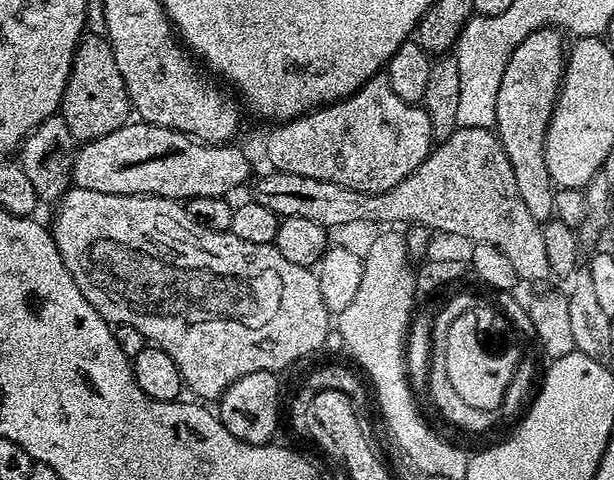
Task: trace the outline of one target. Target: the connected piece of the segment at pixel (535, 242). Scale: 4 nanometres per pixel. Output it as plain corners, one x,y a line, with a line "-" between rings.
458,126
451,134
451,138
440,141
430,151
428,158
420,164
411,174
407,174
407,178
403,178
403,182
399,182
399,186
391,186
391,190
383,190
382,192
360,192
359,190
351,190
347,186
339,186
330,180
320,180
319,178
307,178
299,174
291,174
290,172
278,172
276,170
266,171
266,176
254,186
251,192
252,199
258,200
263,206
267,206
267,210
271,210
278,218
287,216
298,216
299,218
307,218
311,222
319,222
319,226
323,226
326,230
334,230
333,228
345,228
348,224
361,224
364,220
370,220
373,224
381,224
377,226
401,226
397,224
405,224
404,226
412,226
421,224
424,228
432,230
434,233
446,232
447,234
463,234
463,238
473,241
474,244
490,244
499,250
503,250
503,254
507,254
507,259
511,261
511,266
515,266
518,281
525,280
545,280
551,276
551,271
547,258
547,246
544,245
544,234
542,225
531,214
531,210
527,210
527,206
523,202
523,198
519,198
519,186
515,182
515,174
511,170
511,162
507,158
505,148
501,145
500,140
490,129
487,128
463,128

